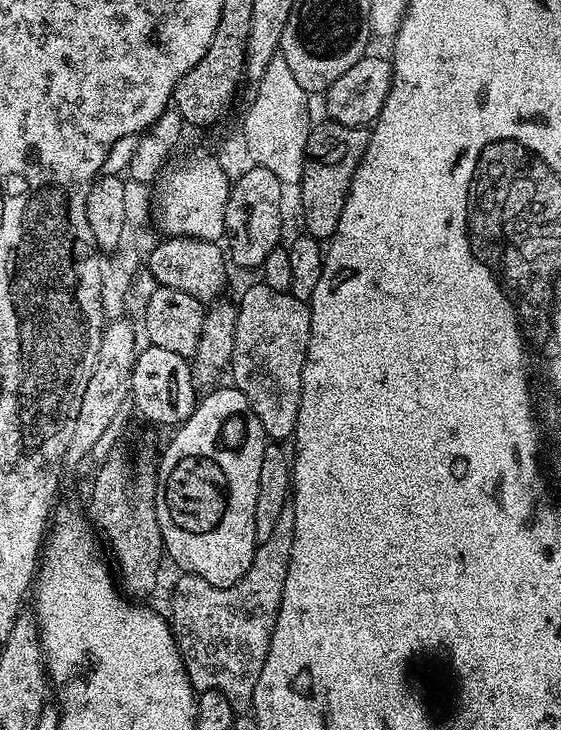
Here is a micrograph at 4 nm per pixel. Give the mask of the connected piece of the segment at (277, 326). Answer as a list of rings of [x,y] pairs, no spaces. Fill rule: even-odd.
[[[263,282],[250,285],[238,299],[231,383],[250,402],[265,437],[272,442],[291,441],[296,434],[311,313],[305,301],[294,298],[291,292],[270,290]]]

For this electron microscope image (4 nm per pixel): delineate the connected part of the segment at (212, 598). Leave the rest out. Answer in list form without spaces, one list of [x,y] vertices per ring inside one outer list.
[[[291,503],[284,507],[266,542],[257,544],[256,553],[250,562],[250,570],[229,588],[210,586],[206,578],[198,578],[185,572],[177,575],[172,584],[172,637],[180,648],[180,657],[188,671],[188,677],[197,693],[218,690],[230,702],[232,711],[244,714],[252,708],[254,686],[258,686],[258,674],[266,666],[274,626],[278,622],[278,610],[282,606],[282,594],[286,590],[286,574],[290,570],[290,558],[294,550],[294,510]]]

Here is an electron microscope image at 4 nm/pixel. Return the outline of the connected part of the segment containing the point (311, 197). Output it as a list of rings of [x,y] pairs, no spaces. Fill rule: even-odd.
[[[318,123],[311,129],[304,152],[304,173],[298,185],[304,199],[304,228],[307,235],[321,242],[331,241],[342,218],[342,206],[350,190],[350,182],[368,149],[368,128]]]

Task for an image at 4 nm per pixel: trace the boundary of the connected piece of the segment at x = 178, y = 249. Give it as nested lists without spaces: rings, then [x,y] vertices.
[[[173,236],[161,239],[156,249],[146,259],[148,272],[161,288],[182,290],[201,302],[215,302],[221,299],[223,292],[220,291],[228,280],[229,261],[226,259],[225,249],[223,252],[220,246],[219,243],[211,240],[195,240],[193,236]]]

